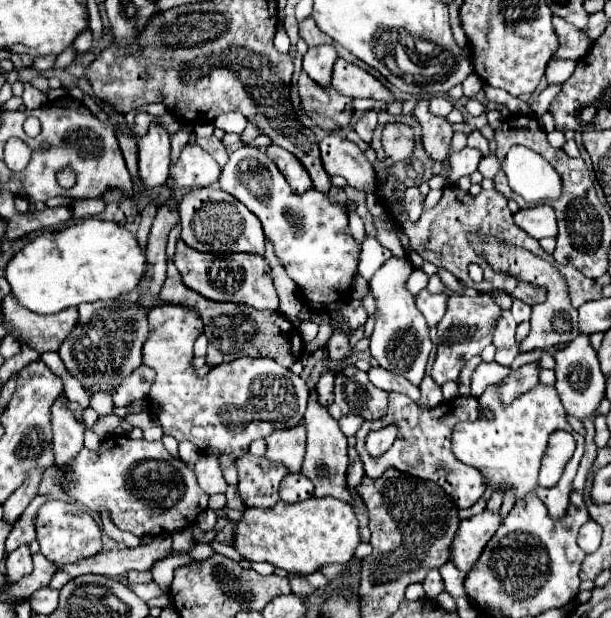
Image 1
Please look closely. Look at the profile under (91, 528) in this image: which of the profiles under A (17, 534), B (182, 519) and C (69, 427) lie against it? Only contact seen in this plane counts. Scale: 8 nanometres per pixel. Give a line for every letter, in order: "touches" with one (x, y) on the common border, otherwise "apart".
A: touches (35, 519)
B: touches (82, 506)
C: apart

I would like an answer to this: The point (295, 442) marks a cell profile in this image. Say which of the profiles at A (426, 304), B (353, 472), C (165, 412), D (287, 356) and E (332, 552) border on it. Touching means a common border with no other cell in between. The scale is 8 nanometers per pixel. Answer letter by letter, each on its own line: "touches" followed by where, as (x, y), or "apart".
A: apart
B: apart
C: touches (281, 429)
D: apart
E: apart

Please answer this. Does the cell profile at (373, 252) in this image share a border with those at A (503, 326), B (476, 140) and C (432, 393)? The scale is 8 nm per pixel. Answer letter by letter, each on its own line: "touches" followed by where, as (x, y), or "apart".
A: apart
B: apart
C: apart

